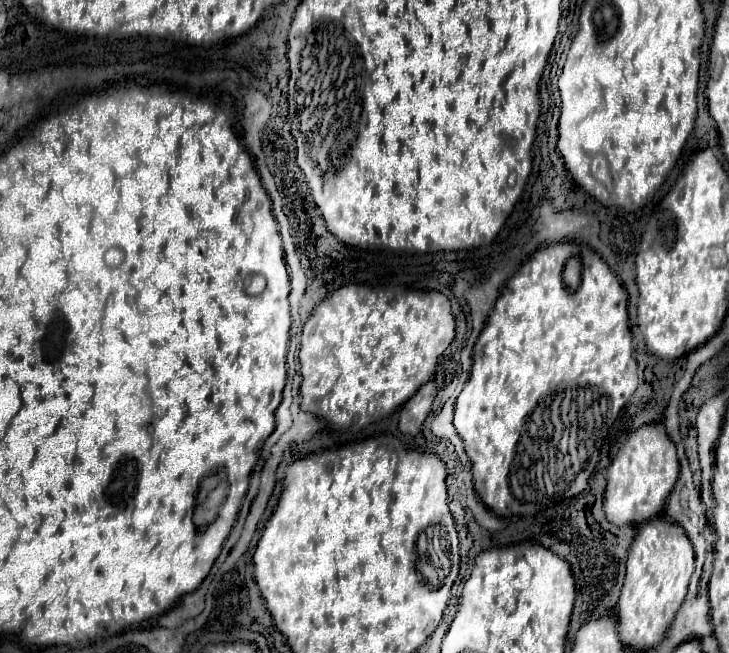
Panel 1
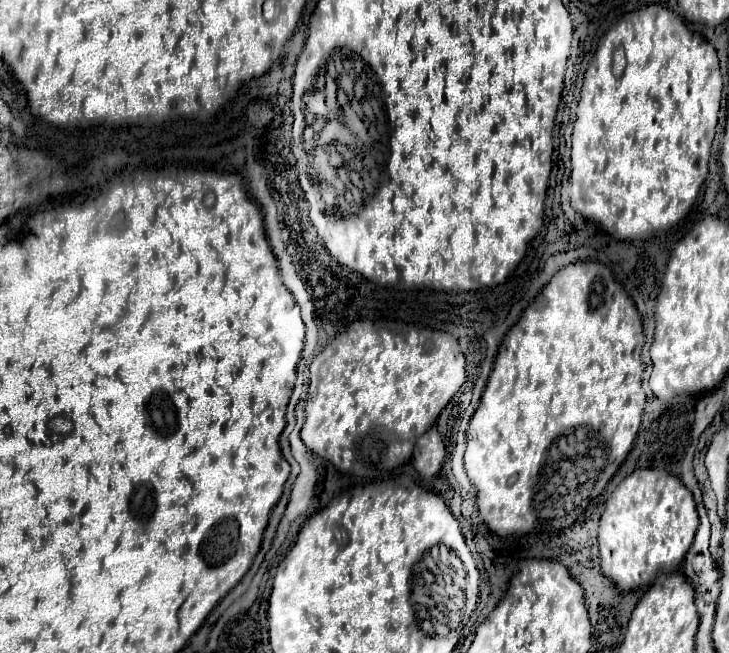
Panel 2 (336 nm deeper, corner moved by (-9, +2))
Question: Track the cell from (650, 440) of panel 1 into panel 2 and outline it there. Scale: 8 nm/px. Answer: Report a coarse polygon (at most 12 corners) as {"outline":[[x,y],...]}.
{"outline":[[665,469],[605,503],[603,573],[621,589],[679,569],[699,517]]}

